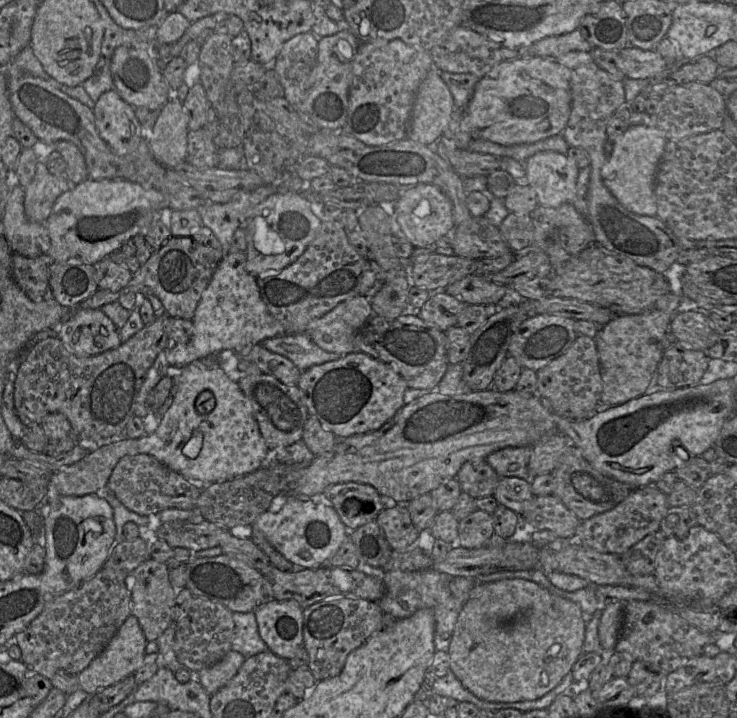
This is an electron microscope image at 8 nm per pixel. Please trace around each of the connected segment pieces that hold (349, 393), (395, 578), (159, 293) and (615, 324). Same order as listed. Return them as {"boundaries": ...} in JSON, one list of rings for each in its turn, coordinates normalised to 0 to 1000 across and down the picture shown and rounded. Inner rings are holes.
{"boundaries":[[[[487,489],[411,517],[403,539],[408,545],[419,578],[429,581],[436,593],[452,603],[457,611],[497,604],[517,596],[548,565],[548,547],[554,540],[551,531],[529,510]]],[[[488,781],[483,792],[520,809],[524,822],[521,829],[512,837],[518,852],[531,855],[541,864],[555,859],[569,848],[585,848],[590,861],[590,905],[608,907],[623,854],[634,837],[638,823],[645,816],[642,805],[615,802],[589,794],[522,795],[518,790],[506,790]]],[[[278,315],[258,329],[233,329],[216,348],[206,351],[201,362],[180,382],[176,393],[163,407],[133,403],[104,429],[137,430],[142,423],[157,421],[166,409],[175,407],[194,411],[208,409],[217,416],[229,442],[261,446],[274,408],[305,354],[297,334]]],[[[905,408],[897,412],[887,426],[868,437],[837,437],[826,450],[813,457],[807,472],[815,514],[817,543],[814,564],[828,567],[868,553],[889,536],[890,517],[900,496],[898,476],[915,440],[928,429],[944,429],[939,419],[927,411]]]]}

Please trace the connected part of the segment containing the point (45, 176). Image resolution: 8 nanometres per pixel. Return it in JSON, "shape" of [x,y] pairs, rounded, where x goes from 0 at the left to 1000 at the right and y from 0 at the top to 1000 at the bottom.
{"shape":[[[50,226],[45,251],[33,262],[33,291],[37,302],[61,311],[77,276],[94,265],[94,249],[69,242],[61,227]]]}

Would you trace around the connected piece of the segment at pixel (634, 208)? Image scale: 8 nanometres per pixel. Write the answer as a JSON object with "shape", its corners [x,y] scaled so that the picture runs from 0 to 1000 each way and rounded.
{"shape":[[[889,174],[855,175],[833,198],[829,214],[815,235],[820,258],[845,288],[860,298],[886,302],[891,299],[887,260],[905,198],[901,184]]]}

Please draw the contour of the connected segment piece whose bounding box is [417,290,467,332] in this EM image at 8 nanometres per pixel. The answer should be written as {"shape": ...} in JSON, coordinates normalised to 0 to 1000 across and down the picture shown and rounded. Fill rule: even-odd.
{"shape":[[[602,404],[583,407],[583,412],[569,432],[569,440],[577,450],[604,462],[619,454],[621,442],[634,423],[607,409]]]}

